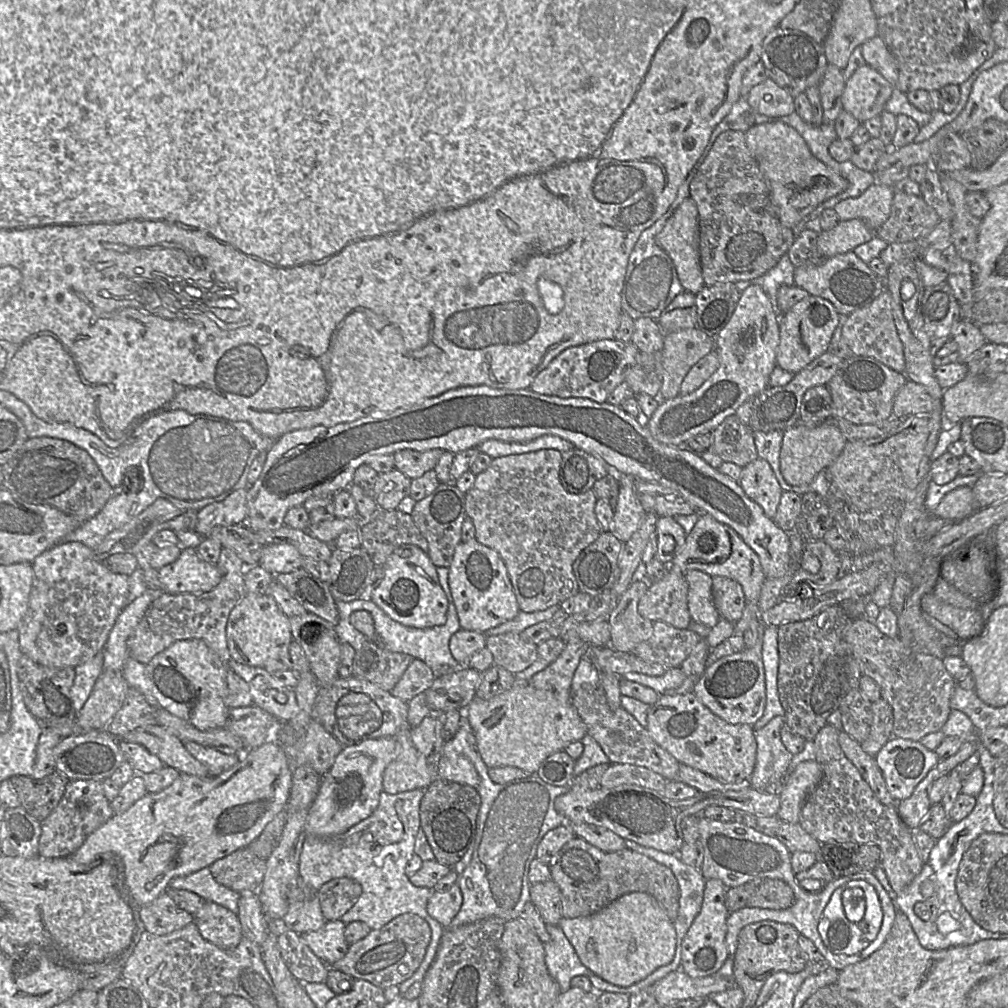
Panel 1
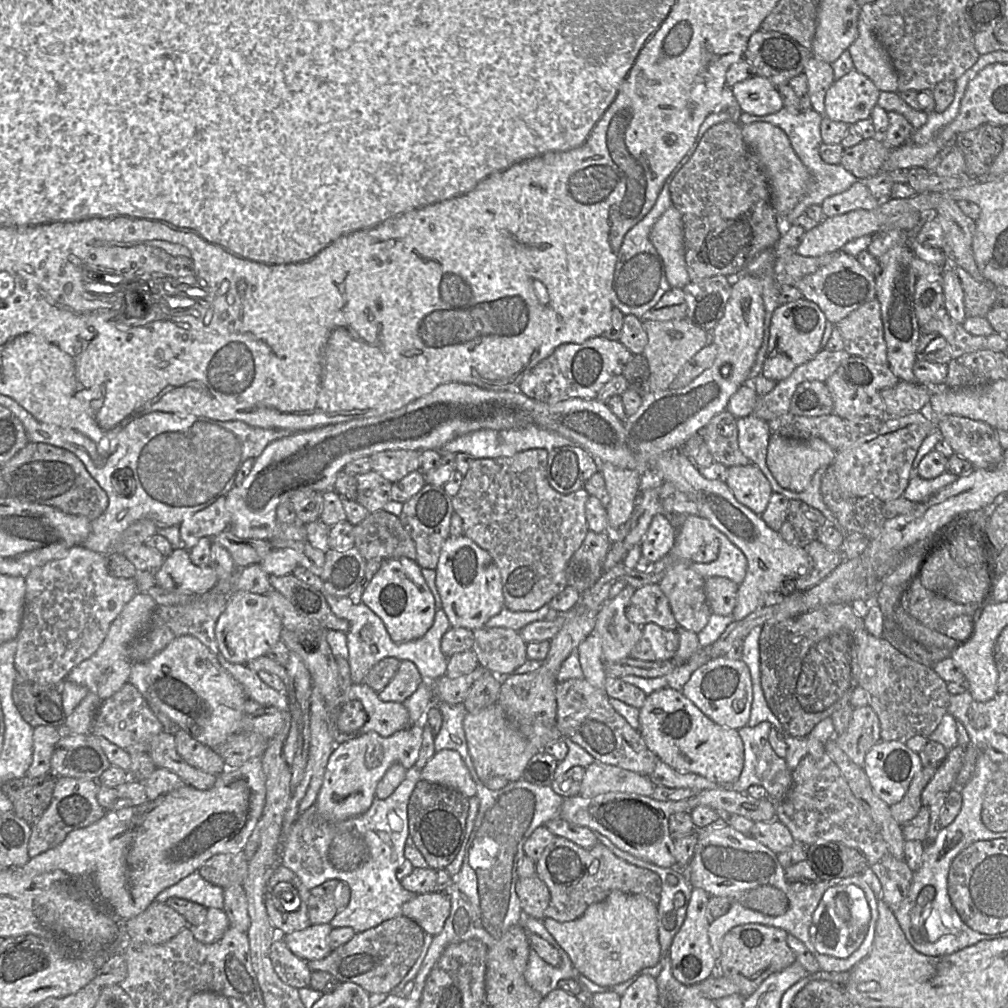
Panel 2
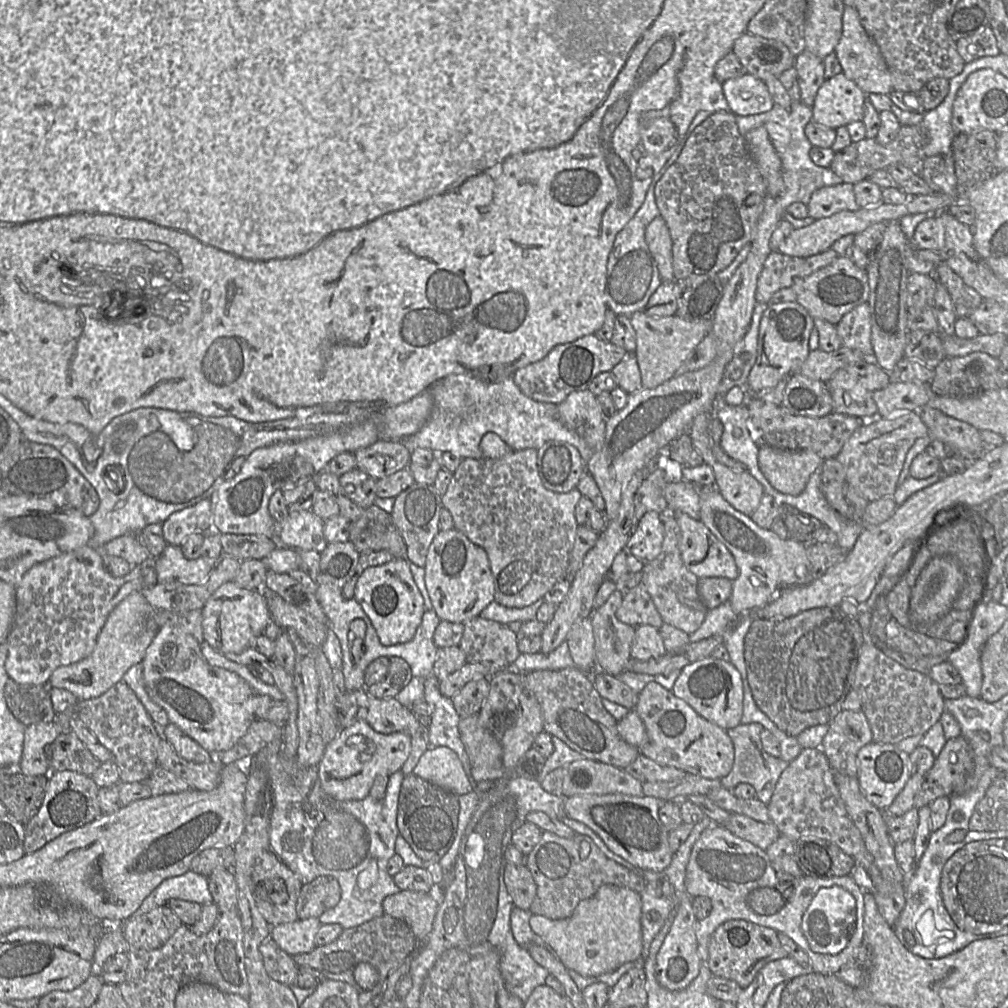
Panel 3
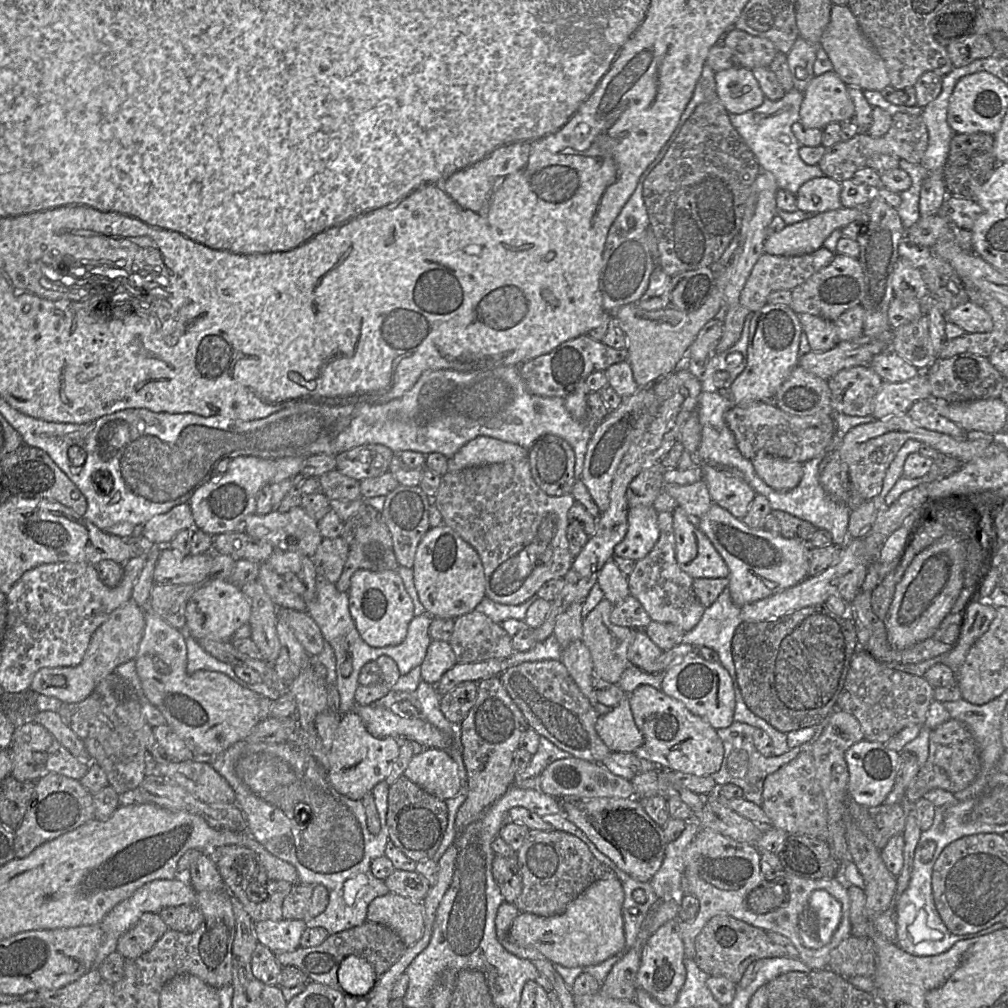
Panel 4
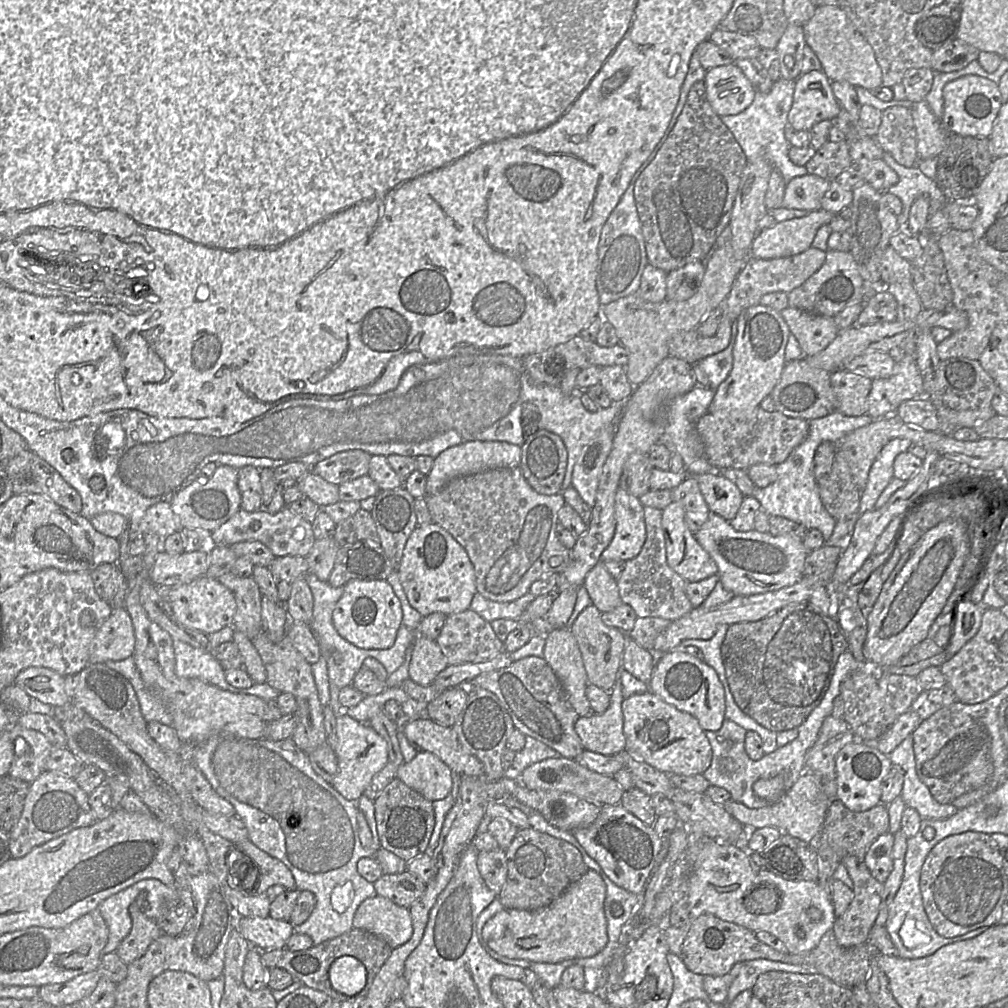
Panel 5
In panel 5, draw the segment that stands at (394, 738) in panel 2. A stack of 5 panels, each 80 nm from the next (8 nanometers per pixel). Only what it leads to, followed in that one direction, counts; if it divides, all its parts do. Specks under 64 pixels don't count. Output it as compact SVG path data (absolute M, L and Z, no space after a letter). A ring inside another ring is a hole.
M341 713L336 718L335 736L334 753L338 770L332 786L345 799L357 801L363 796L374 775L389 762L387 742L369 725Z

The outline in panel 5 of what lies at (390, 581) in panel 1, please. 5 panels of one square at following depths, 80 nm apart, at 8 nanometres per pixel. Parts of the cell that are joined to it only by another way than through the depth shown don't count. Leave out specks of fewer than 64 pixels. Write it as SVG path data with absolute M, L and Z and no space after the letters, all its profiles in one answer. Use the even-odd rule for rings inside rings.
M386 579L348 581L332 613L332 622L339 635L363 649L390 648L395 643L402 618L400 600Z

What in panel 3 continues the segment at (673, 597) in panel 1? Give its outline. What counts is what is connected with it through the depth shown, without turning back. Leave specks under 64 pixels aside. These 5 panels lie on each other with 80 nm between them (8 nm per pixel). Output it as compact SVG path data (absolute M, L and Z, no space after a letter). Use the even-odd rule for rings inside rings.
M640 583L624 593L623 601L616 611L621 622L639 627L650 625L660 628L664 622L646 587Z

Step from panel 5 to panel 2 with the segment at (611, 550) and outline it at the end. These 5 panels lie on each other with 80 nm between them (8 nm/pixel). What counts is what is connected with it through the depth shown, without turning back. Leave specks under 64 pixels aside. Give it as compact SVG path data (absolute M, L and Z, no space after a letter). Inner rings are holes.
M655 515L640 543L642 557L652 563L659 562L672 551L677 532L678 530L673 527L666 516Z

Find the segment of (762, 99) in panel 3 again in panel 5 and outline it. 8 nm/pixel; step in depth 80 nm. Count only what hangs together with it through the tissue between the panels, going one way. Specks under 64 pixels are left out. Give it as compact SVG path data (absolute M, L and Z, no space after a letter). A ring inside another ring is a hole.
M724 65L706 71L707 100L719 116L736 115L754 100L756 90L736 65Z

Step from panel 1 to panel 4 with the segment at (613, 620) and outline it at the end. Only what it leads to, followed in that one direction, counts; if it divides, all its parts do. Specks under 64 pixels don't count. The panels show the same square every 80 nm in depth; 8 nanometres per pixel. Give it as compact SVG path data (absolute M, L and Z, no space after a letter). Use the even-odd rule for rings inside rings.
M604 598L583 618L581 641L589 649L593 663L593 676L612 684L618 684L622 673L629 666L627 653L636 634L636 629L618 626L610 621L610 614L614 606L609 600Z

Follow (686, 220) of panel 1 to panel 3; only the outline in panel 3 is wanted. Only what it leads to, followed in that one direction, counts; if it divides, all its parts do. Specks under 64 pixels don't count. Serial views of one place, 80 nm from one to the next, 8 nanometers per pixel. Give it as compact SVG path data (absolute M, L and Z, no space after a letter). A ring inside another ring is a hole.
M658 216L647 226L646 243L655 258L663 281L675 281L672 265L672 239L665 220Z

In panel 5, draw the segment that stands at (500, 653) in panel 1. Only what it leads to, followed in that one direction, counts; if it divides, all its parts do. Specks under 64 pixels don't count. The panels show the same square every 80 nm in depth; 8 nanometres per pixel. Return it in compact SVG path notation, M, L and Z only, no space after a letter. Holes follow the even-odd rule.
M470 609L446 616L435 641L449 665L484 662L505 651L504 641L497 637L490 622Z

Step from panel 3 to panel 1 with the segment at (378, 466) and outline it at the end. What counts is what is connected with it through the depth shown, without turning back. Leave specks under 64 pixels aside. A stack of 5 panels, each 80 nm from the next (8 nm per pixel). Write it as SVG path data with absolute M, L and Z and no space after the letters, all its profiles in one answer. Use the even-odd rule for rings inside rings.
M437 449L429 451L398 451L393 455L395 468L410 479L419 478L426 472L434 470L443 452Z

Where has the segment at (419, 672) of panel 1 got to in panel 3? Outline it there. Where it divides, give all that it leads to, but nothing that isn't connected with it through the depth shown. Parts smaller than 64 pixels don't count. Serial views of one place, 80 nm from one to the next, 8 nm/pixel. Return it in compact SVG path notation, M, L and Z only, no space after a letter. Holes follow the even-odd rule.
M390 657L388 672L383 681L366 687L368 694L376 699L391 699L413 678L409 664L402 658Z

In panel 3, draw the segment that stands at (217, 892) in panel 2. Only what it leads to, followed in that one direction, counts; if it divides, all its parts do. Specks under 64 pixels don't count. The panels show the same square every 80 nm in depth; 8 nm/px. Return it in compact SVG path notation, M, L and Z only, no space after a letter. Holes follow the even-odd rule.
M189 870L181 876L164 880L144 899L132 917L139 917L166 905L171 899L194 902L201 906L214 903L209 891L208 877Z

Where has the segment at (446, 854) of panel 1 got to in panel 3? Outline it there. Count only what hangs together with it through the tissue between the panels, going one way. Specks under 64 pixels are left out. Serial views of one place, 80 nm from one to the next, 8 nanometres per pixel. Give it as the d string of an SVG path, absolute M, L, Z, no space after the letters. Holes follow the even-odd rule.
M413 774L404 777L399 793L396 824L399 836L424 863L439 862L449 851L457 835L459 813L459 798L455 794Z

